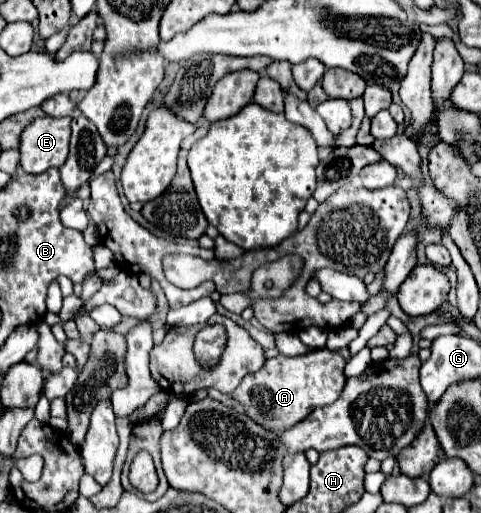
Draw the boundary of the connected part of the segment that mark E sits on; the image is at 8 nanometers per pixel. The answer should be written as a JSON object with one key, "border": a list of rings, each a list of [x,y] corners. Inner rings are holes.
{"border":[[[48,115],[34,119],[22,135],[20,135],[20,165],[26,173],[44,173],[50,167],[60,167],[68,157],[68,141],[70,141],[70,121],[72,119],[50,119]]]}

